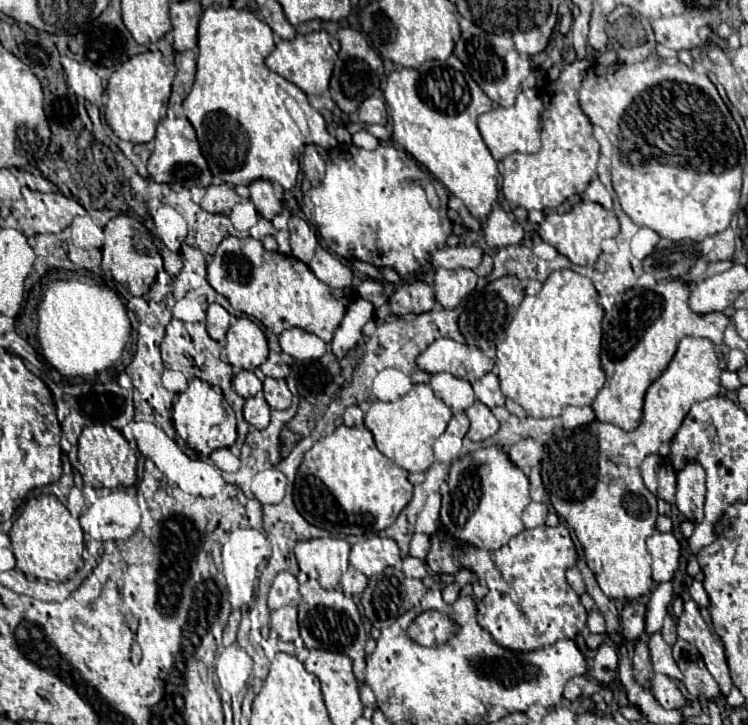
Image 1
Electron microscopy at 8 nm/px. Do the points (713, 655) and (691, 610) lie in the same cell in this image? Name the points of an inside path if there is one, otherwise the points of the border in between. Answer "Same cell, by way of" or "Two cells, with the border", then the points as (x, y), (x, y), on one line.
Same cell, by way of (710, 655), (708, 643), (692, 625)

